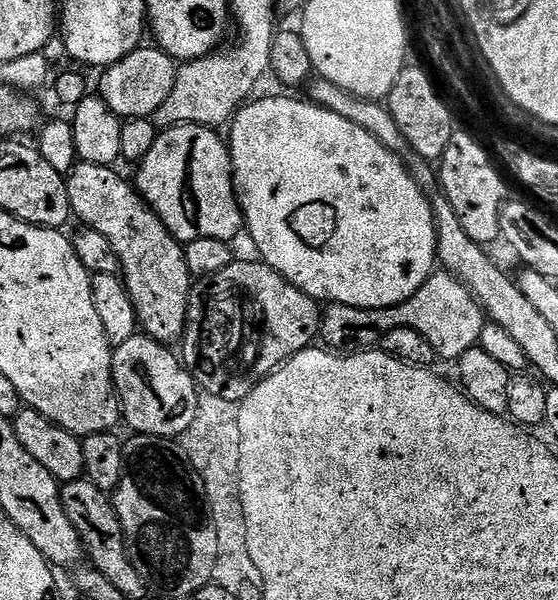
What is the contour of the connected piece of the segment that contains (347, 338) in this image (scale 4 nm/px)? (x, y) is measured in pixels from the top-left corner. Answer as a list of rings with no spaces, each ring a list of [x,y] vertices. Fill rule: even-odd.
[[[434,272],[407,302],[391,308],[360,310],[347,304],[330,302],[321,312],[320,341],[330,351],[339,354],[355,354],[360,350],[380,347],[383,336],[400,326],[410,326],[431,344],[438,359],[458,359],[481,340],[487,315],[477,299],[463,283],[448,272]],[[441,273],[441,274],[440,274]],[[325,342],[326,343],[325,343]]]

